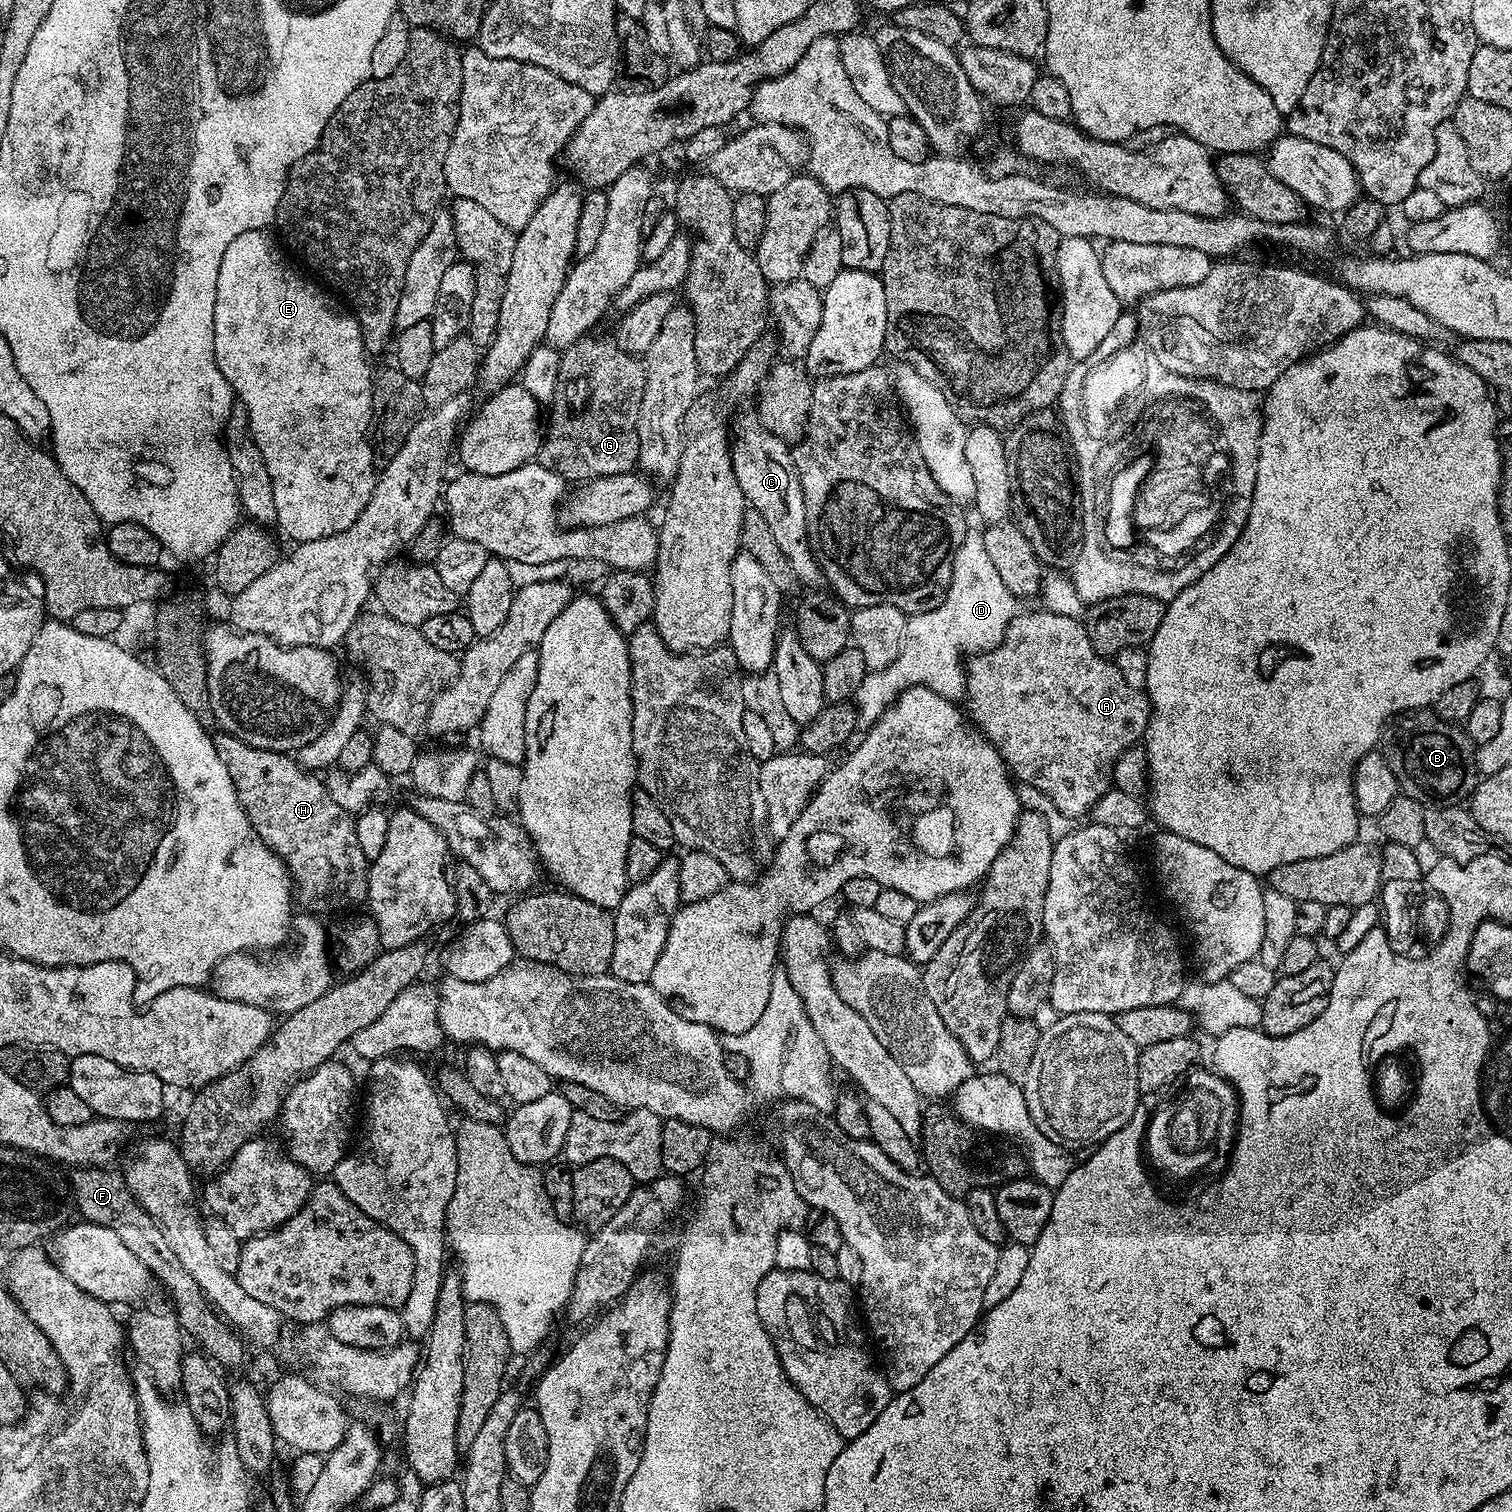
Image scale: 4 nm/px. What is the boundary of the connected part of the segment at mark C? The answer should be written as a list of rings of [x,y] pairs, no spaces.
[[[748,424],[745,428],[735,429],[732,446],[732,465],[734,478],[738,478],[738,486],[742,486],[745,501],[762,518],[774,533],[774,542],[778,542],[782,554],[786,554],[790,570],[794,570],[797,581],[809,589],[816,590],[825,583],[824,572],[812,554],[812,543],[808,540],[806,526],[806,502],[802,498],[802,486],[798,482],[798,474],[794,466],[792,448],[776,437],[772,432]]]

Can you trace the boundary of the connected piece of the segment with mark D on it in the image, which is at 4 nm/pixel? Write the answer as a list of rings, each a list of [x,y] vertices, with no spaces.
[[[970,530],[954,554],[952,585],[948,597],[934,610],[917,612],[904,621],[902,650],[898,658],[877,672],[869,671],[854,697],[857,710],[857,729],[867,730],[882,718],[889,708],[908,688],[928,688],[942,694],[953,702],[961,701],[964,695],[964,669],[960,655],[963,652],[979,654],[989,652],[1002,642],[1008,624],[1018,614],[1017,597],[1002,586],[994,562],[986,554],[984,537],[979,531]]]

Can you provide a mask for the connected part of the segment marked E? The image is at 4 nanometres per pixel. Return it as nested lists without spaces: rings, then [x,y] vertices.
[[[248,228],[246,234],[238,234],[238,238],[234,238],[234,242],[230,242],[230,246],[226,246],[226,254],[222,254],[222,266],[218,270],[218,298],[214,302],[214,358],[218,362],[218,370],[222,370],[222,378],[226,378],[226,382],[232,387],[239,407],[243,408],[244,413],[248,416],[248,433],[254,438],[254,442],[266,462],[266,470],[270,470],[270,478],[274,486],[275,527],[280,527],[292,539],[292,542],[303,542],[326,538],[346,530],[346,526],[354,523],[358,514],[362,514],[362,510],[366,510],[366,506],[374,494],[374,486],[378,479],[377,465],[372,465],[374,444],[370,439],[374,368],[373,365],[368,365],[370,360],[364,351],[360,321],[351,311],[345,310],[343,307],[340,309],[331,300],[333,297],[323,287],[316,288],[317,281],[315,279],[309,278],[303,271],[300,271],[301,273],[295,272],[288,265],[287,258],[280,253],[281,245],[275,239],[272,241],[267,236],[268,234],[263,228]]]

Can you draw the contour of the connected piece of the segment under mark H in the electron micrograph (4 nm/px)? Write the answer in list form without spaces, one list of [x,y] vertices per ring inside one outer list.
[[[221,731],[219,735],[220,737],[217,735],[214,740],[218,758],[222,758],[222,766],[226,766],[226,770],[230,770],[230,778],[234,782],[234,790],[238,794],[238,802],[243,806],[244,812],[248,815],[248,820],[258,834],[258,838],[262,838],[264,845],[286,866],[288,877],[292,879],[295,903],[299,905],[299,907],[301,904],[301,906],[304,907],[301,909],[307,910],[312,914],[321,914],[320,912],[340,912],[343,908],[354,907],[355,904],[363,905],[368,899],[368,866],[370,861],[366,858],[366,854],[362,854],[362,850],[358,846],[358,830],[356,829],[356,821],[353,813],[342,810],[342,806],[338,806],[338,802],[334,802],[334,798],[330,798],[325,781],[323,779],[319,780],[319,778],[316,777],[319,775],[299,767],[289,753],[255,748],[246,742],[242,742],[238,738],[234,738],[229,732]]]

